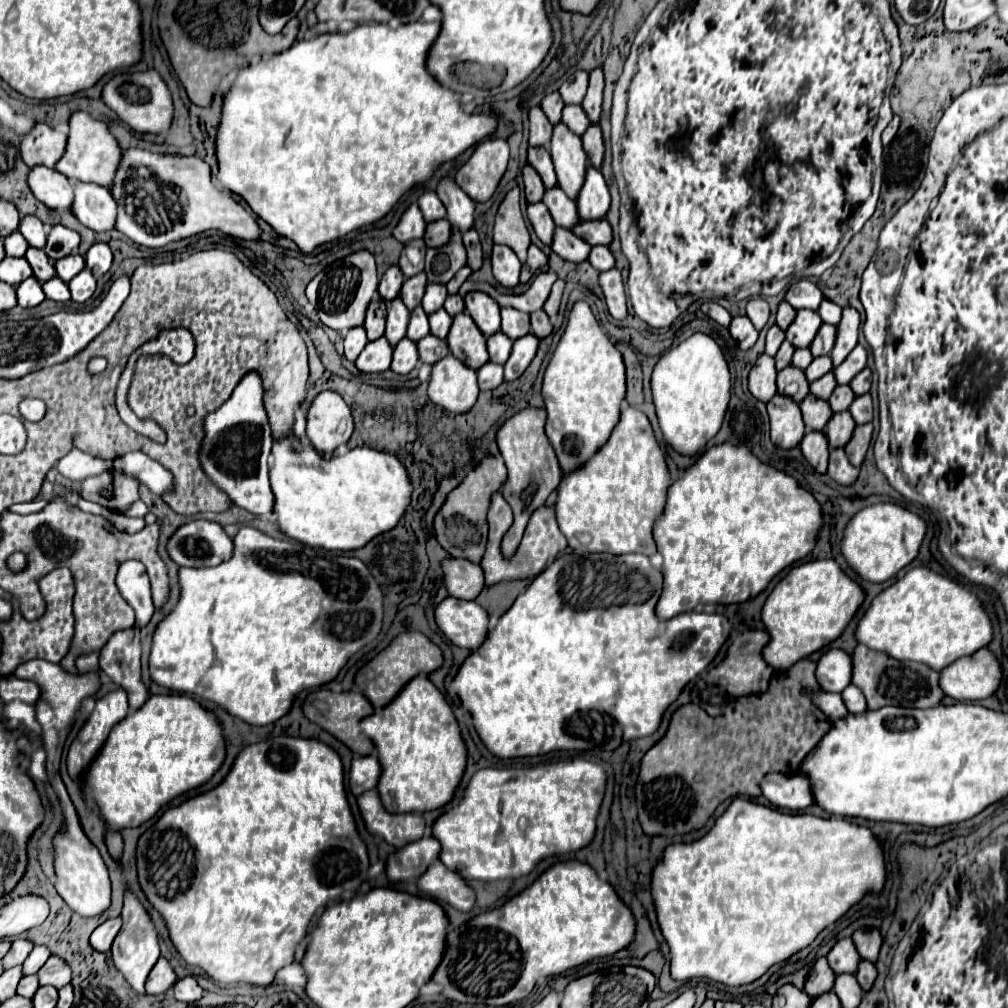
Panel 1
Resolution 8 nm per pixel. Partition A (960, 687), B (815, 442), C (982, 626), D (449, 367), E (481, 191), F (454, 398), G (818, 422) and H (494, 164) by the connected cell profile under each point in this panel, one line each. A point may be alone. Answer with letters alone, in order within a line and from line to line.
A
B
C
D F
E H
G

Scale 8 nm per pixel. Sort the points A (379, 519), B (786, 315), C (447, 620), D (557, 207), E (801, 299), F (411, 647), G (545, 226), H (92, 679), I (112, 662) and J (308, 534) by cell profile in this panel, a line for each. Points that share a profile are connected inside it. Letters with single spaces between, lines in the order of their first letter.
A J
B
C
D
E
F
G
H
I

